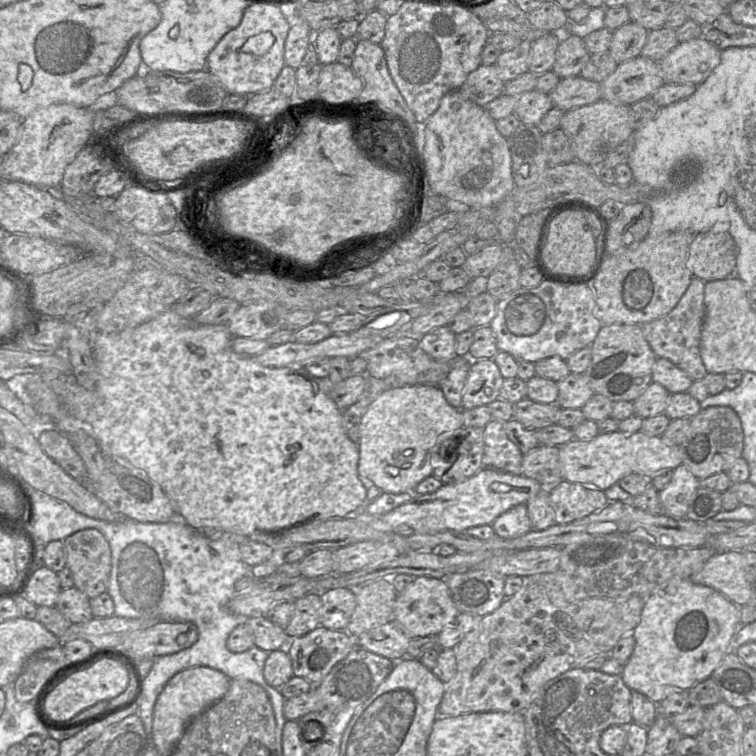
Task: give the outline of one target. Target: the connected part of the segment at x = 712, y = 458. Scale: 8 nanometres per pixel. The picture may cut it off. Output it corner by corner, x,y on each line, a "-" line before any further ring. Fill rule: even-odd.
711,406
691,418
689,431
680,445
682,464
699,480
727,472
742,457
744,433
740,418
729,406

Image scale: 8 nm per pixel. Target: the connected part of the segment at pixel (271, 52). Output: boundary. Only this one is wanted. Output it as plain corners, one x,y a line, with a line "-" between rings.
267,3
249,4
240,24
214,47
206,70
214,75
228,94
252,96
269,90
285,66
284,45
290,29
290,11

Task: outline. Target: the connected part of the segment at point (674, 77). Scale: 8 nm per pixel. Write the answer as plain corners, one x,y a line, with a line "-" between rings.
703,37
679,42
659,60
665,83
693,83
705,81
721,60
722,49

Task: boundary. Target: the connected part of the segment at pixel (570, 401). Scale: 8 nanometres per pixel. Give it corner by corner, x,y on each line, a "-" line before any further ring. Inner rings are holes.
570,373
557,382
558,398
556,403
560,408
581,409
594,395
584,373

